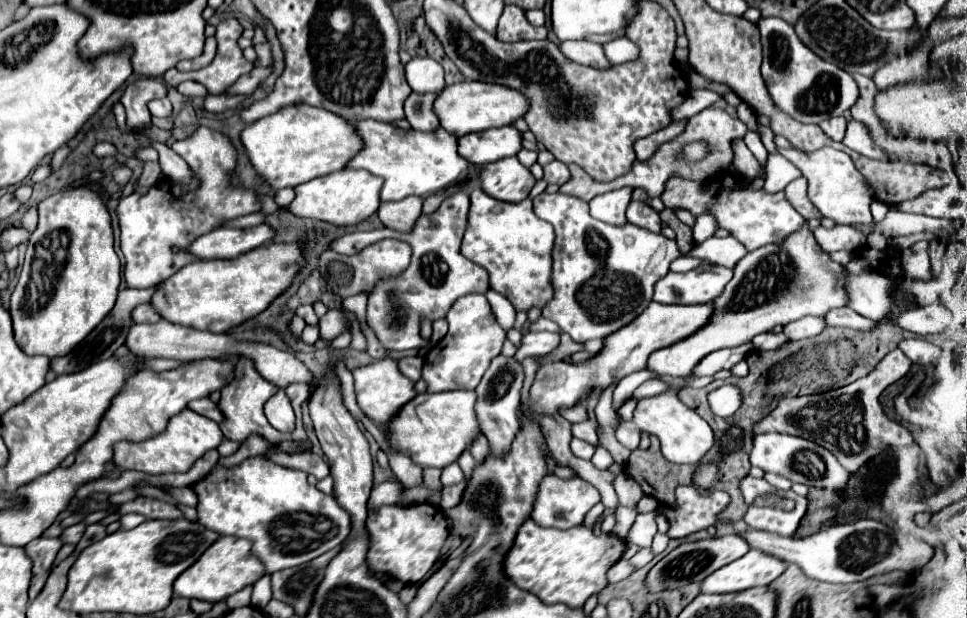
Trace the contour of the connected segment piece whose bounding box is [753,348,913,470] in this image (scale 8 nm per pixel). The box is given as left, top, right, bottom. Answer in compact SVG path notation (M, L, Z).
M897 348L889 352L875 368L869 372L865 378L855 380L853 384L821 394L811 394L811 396L797 396L797 398L783 398L779 406L761 422L755 424L753 434L763 434L763 432L783 432L783 434L793 434L801 436L805 440L817 442L819 446L827 448L829 452L835 454L835 458L845 466L845 468L855 468L863 466L869 458L877 456L883 452L887 446L893 444L911 444L913 436L911 432L889 420L883 414L883 408L879 404L879 394L893 384L895 380L903 378L909 372L909 358Z

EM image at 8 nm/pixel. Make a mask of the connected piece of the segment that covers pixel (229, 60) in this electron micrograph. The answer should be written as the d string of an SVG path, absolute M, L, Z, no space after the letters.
M225 18L216 27L215 38L218 43L217 56L213 62L197 72L179 72L171 68L165 72L165 84L177 86L185 80L195 80L207 88L209 94L223 94L239 76L253 70L253 64L243 58L241 48L237 46L237 38L243 34L243 28L237 18Z

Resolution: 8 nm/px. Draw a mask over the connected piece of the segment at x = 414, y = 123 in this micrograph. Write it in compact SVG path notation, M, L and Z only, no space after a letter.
M411 92L405 100L405 118L415 130L435 130L439 126L439 118L433 114L433 98L437 92L417 94Z

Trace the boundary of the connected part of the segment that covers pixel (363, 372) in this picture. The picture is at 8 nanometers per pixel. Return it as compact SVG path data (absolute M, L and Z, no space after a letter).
M385 358L385 360L353 370L353 378L355 378L357 404L365 412L365 416L369 416L375 422L389 422L393 416L397 416L397 412L401 410L401 406L405 406L405 402L417 396L415 384L399 372L397 362L393 362L391 358Z

